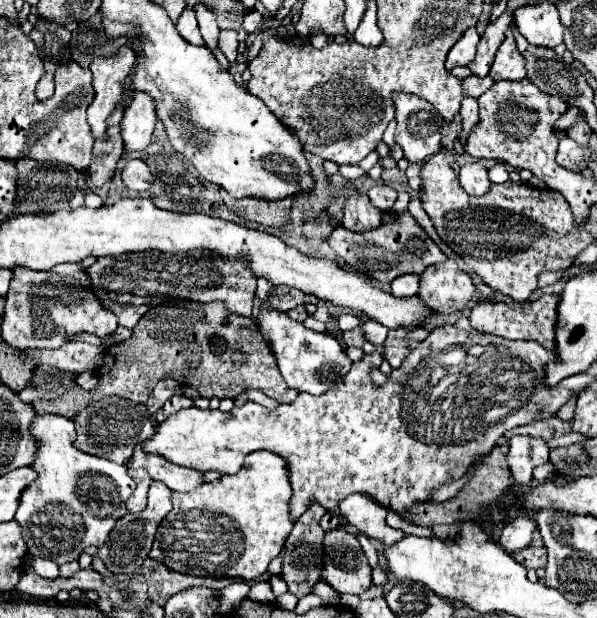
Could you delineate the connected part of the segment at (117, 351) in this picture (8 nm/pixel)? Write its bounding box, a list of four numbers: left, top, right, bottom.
[34,302,298,420]

